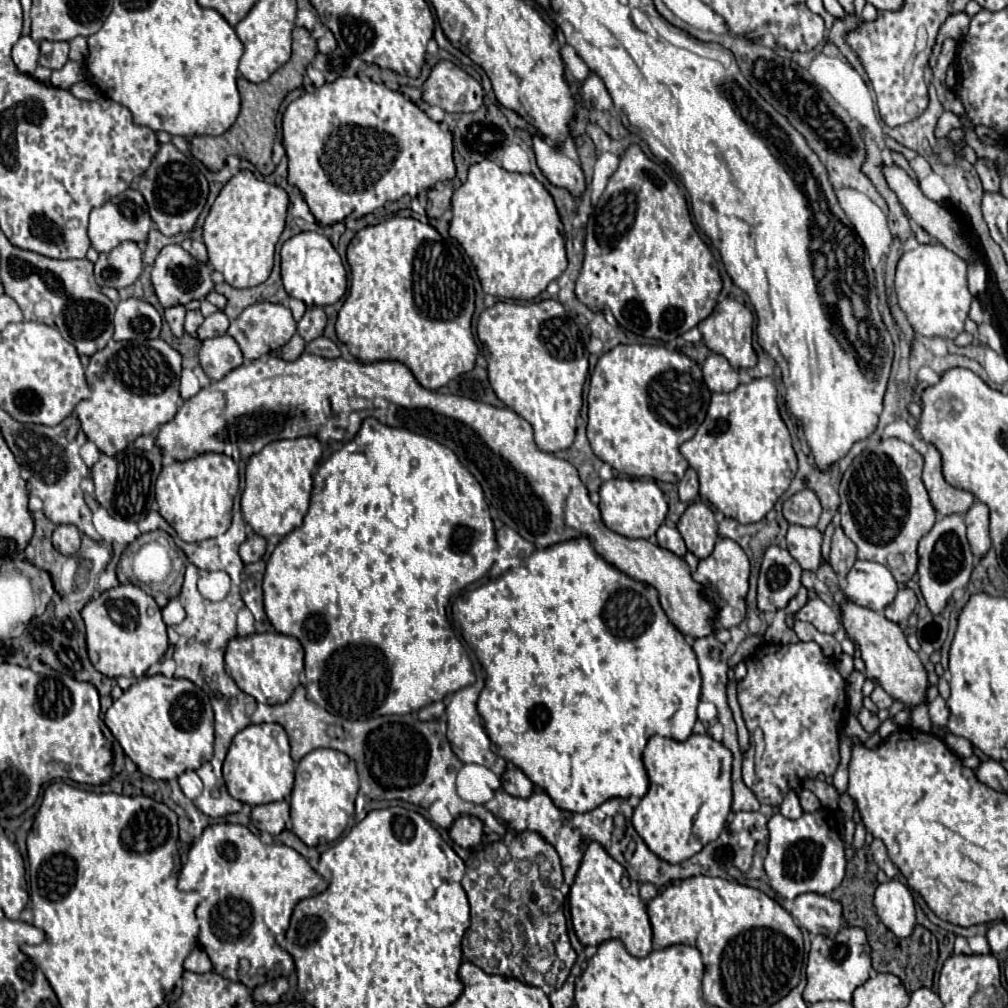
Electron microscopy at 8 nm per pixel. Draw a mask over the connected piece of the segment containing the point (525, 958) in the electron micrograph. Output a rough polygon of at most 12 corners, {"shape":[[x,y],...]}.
{"shape":[[539,833],[469,855],[463,959],[543,989],[577,955]]}

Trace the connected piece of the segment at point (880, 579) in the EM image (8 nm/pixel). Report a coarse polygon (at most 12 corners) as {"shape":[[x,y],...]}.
{"shape":[[855,561],[843,593],[883,611],[897,581],[881,563]]}

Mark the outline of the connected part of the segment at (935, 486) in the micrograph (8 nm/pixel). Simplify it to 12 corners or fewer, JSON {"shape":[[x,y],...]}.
{"shape":[[935,445],[925,453],[923,483],[939,515],[963,515],[975,495],[943,479]]}

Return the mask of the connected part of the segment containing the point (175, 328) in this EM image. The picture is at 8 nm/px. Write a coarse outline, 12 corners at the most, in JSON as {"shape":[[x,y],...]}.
{"shape":[[183,305],[167,307],[163,313],[175,337],[183,335]]}

